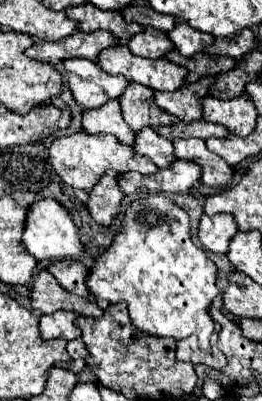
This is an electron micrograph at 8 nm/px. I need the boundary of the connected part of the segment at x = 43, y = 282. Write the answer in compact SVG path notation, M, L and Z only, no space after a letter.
M42 270L34 278L30 300L32 300L32 308L40 310L42 314L54 314L58 310L70 310L80 316L92 316L92 318L104 314L104 310L96 304L96 300L82 300L80 296L74 296L72 292L64 290L58 284L58 280L50 276L48 270Z

